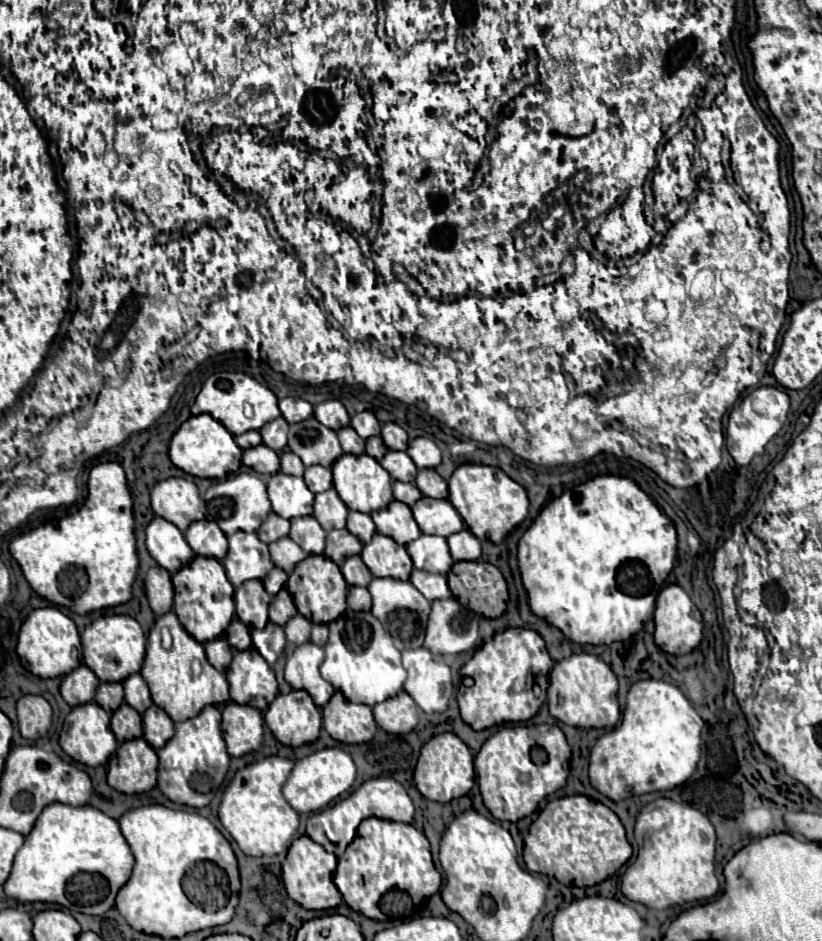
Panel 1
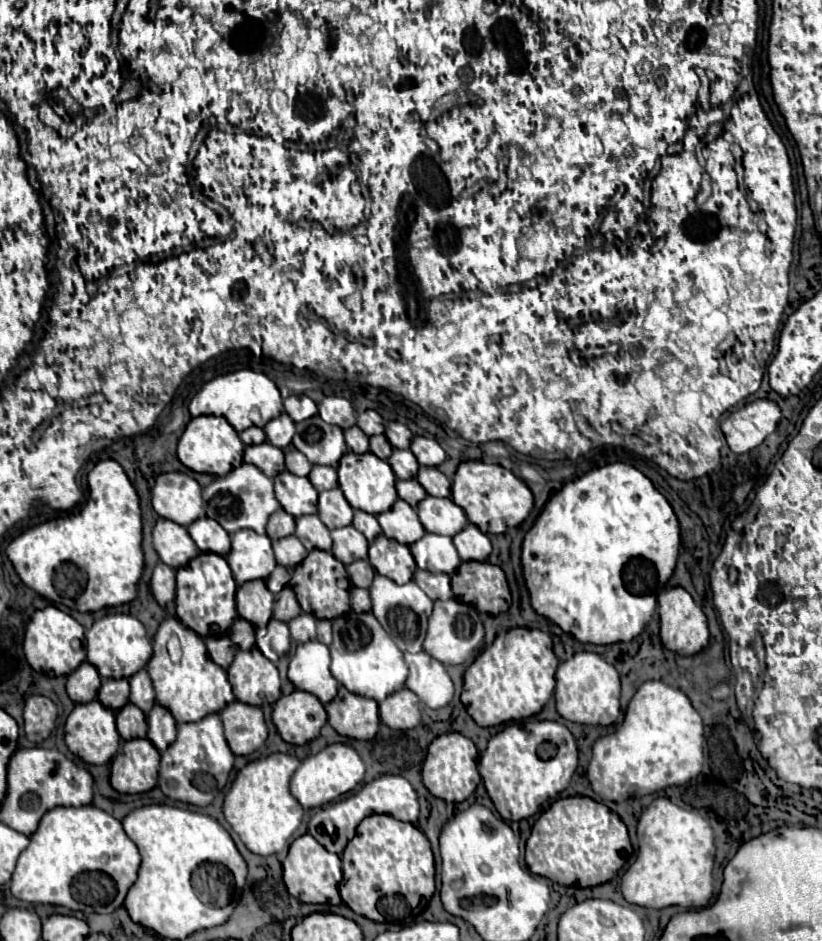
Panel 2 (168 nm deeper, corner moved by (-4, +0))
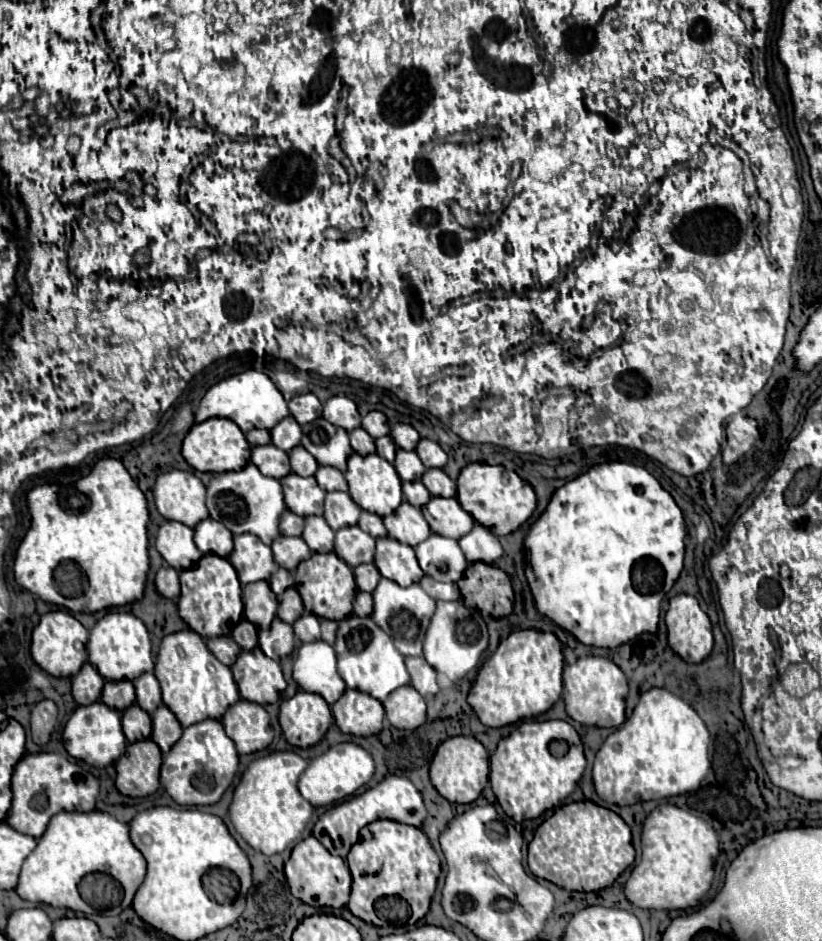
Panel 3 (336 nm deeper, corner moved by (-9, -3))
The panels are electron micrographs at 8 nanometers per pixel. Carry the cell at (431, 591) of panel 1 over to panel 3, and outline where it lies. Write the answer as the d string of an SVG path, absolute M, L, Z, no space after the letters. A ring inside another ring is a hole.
M424 576L424 578L420 580L420 586L422 586L422 590L424 590L428 596L432 596L436 602L438 602L438 600L442 600L442 602L462 600L456 583L436 582L436 580L432 580L430 576Z

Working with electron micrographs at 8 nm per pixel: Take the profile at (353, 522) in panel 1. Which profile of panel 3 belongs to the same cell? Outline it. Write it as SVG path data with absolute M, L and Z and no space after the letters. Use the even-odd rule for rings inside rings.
M362 512L362 516L360 516L360 520L358 520L358 526L364 530L364 532L368 532L370 536L374 536L374 538L380 538L380 536L386 536L386 528L384 528L384 524L382 524L382 518L378 516L378 514L372 514L372 512Z

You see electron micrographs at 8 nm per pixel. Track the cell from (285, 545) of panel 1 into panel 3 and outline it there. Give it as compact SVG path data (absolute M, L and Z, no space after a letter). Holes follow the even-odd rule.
M278 536L274 542L272 542L272 554L276 558L276 562L294 572L296 566L304 560L308 560L312 556L308 544L302 540L302 538L290 538L290 536Z

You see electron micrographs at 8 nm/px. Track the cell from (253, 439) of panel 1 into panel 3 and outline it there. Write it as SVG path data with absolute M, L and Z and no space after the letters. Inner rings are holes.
M250 430L250 432L246 432L246 438L248 438L250 446L268 444L270 442L270 432L268 430Z

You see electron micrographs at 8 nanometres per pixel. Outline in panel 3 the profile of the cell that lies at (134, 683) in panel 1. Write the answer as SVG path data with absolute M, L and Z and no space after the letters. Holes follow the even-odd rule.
M152 672L142 674L140 678L134 680L136 688L136 704L152 714L160 704L162 704L162 694L160 694L160 684Z

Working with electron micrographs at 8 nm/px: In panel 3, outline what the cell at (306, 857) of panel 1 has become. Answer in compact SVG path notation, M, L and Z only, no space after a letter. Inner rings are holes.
M314 836L304 838L292 848L292 856L286 862L284 870L292 896L302 900L304 904L310 904L314 908L322 908L322 906L344 908L348 904L352 876L346 862L340 856L332 856Z

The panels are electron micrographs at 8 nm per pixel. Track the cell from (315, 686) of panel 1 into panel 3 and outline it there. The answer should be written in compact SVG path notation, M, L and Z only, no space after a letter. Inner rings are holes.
M324 640L300 646L294 662L294 680L306 692L324 696L328 704L334 704L346 690L346 684L336 670L336 652Z

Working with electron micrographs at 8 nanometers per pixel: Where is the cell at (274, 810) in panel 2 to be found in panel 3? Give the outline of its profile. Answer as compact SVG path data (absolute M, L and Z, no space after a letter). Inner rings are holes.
M272 752L264 758L250 762L234 790L230 804L230 818L236 832L264 856L282 852L292 840L300 838L312 816L312 804L298 792L298 776L306 770L308 762L296 752Z

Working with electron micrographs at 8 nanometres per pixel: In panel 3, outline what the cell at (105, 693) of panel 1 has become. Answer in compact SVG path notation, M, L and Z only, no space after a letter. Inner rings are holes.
M120 680L120 682L106 682L104 690L102 690L102 698L100 698L106 706L110 706L112 710L126 710L128 706L134 704L136 694L134 694L134 686L130 680Z

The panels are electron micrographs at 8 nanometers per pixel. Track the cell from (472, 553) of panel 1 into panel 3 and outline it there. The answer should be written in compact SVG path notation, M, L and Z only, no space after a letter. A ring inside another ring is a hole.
M476 524L458 542L460 542L460 548L470 564L472 562L492 564L494 560L498 560L502 556L502 546L498 542L498 536L494 536L486 526L480 526L480 524Z

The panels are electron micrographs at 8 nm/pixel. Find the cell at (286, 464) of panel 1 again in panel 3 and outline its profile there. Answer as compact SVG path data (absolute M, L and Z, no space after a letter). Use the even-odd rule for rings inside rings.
M296 446L288 452L290 456L290 466L294 474L300 476L314 476L314 472L318 470L318 462L316 458L312 458L312 454L308 454L308 450L304 450L304 446Z

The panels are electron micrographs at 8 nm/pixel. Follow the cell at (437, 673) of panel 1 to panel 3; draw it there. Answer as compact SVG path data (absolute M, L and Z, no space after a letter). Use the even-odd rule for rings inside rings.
M406 656L404 658L408 674L412 678L412 686L422 694L422 696L434 696L438 692L438 684L436 684L436 670L432 670L432 666L428 666L428 662L424 658L414 658L414 656Z

